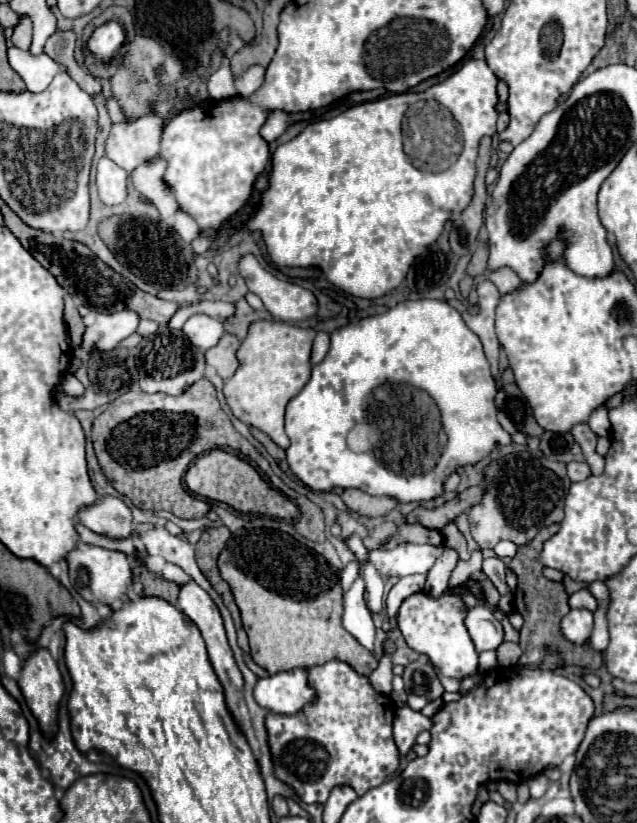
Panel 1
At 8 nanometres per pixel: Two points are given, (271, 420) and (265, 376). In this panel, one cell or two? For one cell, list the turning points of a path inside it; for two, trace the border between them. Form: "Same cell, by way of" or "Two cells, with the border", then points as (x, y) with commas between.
Same cell, by way of (265, 398)

